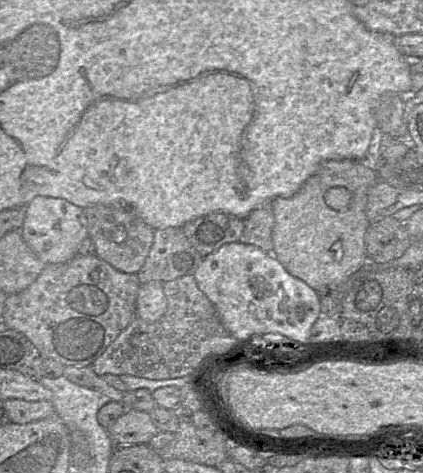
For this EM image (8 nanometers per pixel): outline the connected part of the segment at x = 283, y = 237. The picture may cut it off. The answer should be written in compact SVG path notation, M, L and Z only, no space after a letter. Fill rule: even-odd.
M343 159L343 160L329 160L329 161L326 161L326 162L323 162L323 163L322 163L322 164L321 164L321 165L320 165L320 167L319 167L319 168L318 168L318 170L317 170L317 171L316 171L316 173L314 173L314 174L313 174L313 175L312 175L312 176L311 176L311 177L309 177L309 178L308 178L308 179L307 179L307 180L306 180L306 181L305 181L305 183L304 183L304 184L303 184L303 185L302 185L302 187L301 187L301 188L300 188L300 189L299 189L299 191L298 191L298 192L297 192L297 193L295 193L295 194L294 194L294 195L292 195L292 196L291 196L291 197L288 197L288 198L283 198L283 197L277 197L277 198L274 198L274 199L272 199L272 203L271 203L271 204L272 204L272 211L273 211L273 216L274 216L274 226L273 226L273 231L272 231L272 239L273 239L273 249L272 249L272 252L273 252L273 255L274 255L274 257L275 257L275 258L276 258L276 259L277 259L277 260L278 260L278 261L279 261L279 262L280 262L280 263L281 263L281 265L282 265L282 266L283 266L283 267L284 267L284 268L285 268L285 269L286 269L286 270L287 270L287 271L288 271L288 273L290 273L290 274L291 274L291 275L292 275L292 276L294 276L294 277L296 277L296 278L298 278L298 279L300 279L300 280L302 280L302 281L304 281L304 282L305 282L305 283L306 283L306 284L307 284L307 285L309 285L309 286L310 286L310 287L311 287L311 288L312 288L312 289L314 289L314 290L315 290L315 291L316 291L316 292L327 292L327 291L328 291L328 290L337 290L337 289L338 289L338 288L339 288L339 287L340 287L340 286L342 286L342 285L343 285L343 284L344 284L344 283L345 283L345 282L346 282L346 281L348 281L348 280L349 280L349 279L350 279L350 278L351 278L351 277L352 277L352 276L354 276L354 275L355 275L355 274L356 274L356 273L357 273L357 272L358 272L358 271L359 271L359 270L360 270L360 269L361 269L361 268L362 268L362 267L363 267L363 265L364 265L364 264L365 264L365 263L366 263L366 250L365 250L365 243L364 243L364 236L365 236L365 232L366 232L366 230L367 230L367 228L368 228L368 226L369 226L369 224L370 224L370 221L369 221L369 220L368 220L368 218L367 218L367 215L366 215L366 205L367 205L367 195L368 195L368 191L369 191L369 190L370 190L370 189L371 189L371 187L372 187L372 186L373 186L373 185L374 185L374 184L375 184L375 183L376 183L376 182L377 182L377 180L378 180L378 175L377 175L377 172L376 172L376 168L375 168L375 167L372 167L372 166L371 166L371 165L370 165L370 164L369 164L369 163L367 163L367 162L366 162L366 161L365 161L365 160L361 160L361 161L359 161L359 160L351 160L351 159ZM322 165L323 165L323 167L324 167L324 168L342 168L342 173L341 173L341 174L343 174L343 175L344 175L344 177L345 177L345 178L346 178L346 177L347 177L347 178L348 178L348 179L351 179L351 180L352 180L352 184L349 184L349 185L346 185L346 189L347 189L347 190L348 190L348 191L349 191L349 192L350 192L350 195L351 195L351 199L350 199L350 202L349 202L349 204L348 204L348 205L347 205L347 207L346 207L346 208L344 208L344 209L343 209L343 210L339 210L339 211L337 211L337 210L334 210L334 209L332 209L332 208L330 208L330 207L329 207L329 206L328 206L328 205L327 205L327 204L326 204L326 203L325 203L325 201L324 201L324 195L325 195L325 188L320 188L320 181L321 181L321 177L320 177L320 176L319 176L319 175L320 175L320 173L321 173L321 166L322 166Z

